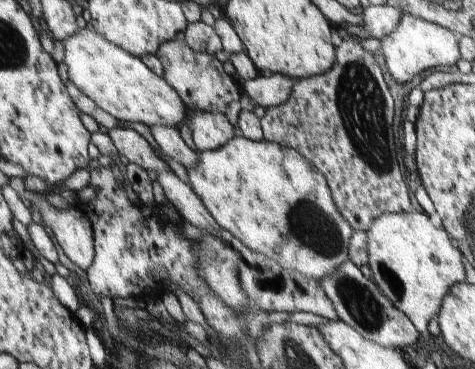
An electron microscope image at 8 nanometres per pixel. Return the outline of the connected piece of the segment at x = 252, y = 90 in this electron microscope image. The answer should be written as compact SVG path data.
M259 73L255 79L243 83L243 91L245 91L245 97L249 97L255 105L269 109L285 103L293 85L295 81L291 77L283 77L283 75L263 77Z

